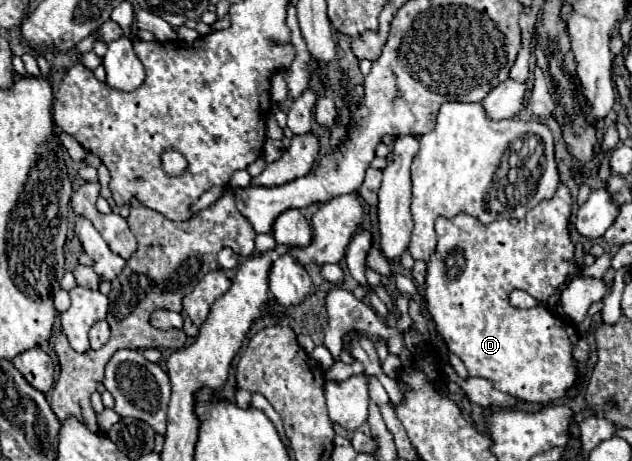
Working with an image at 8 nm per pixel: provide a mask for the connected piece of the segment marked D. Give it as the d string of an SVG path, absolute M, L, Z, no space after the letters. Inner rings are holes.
M558 184L558 190L550 200L542 200L520 220L494 220L490 224L480 224L480 220L468 214L436 220L438 246L426 272L426 306L436 322L436 330L442 334L448 350L464 362L468 376L486 378L496 390L532 404L558 400L576 382L576 360L572 360L572 348L576 346L576 340L580 340L580 332L574 322L556 316L546 306L548 298L556 294L566 276L580 270L574 260L574 242L568 232L572 204L568 186ZM514 288L526 290L540 300L540 306L518 312L518 308L508 300Z

